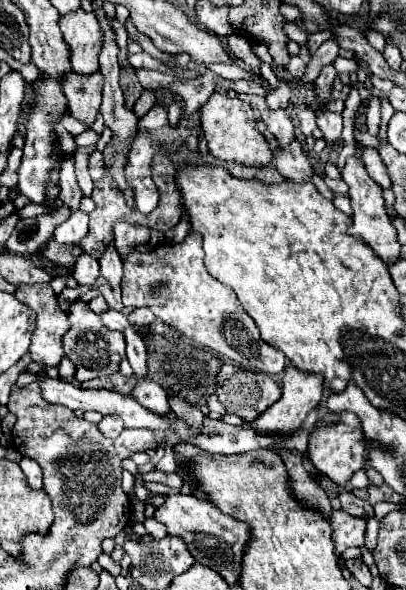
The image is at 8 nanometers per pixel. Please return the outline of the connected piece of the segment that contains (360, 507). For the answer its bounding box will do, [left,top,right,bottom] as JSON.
[339,491,373,519]

